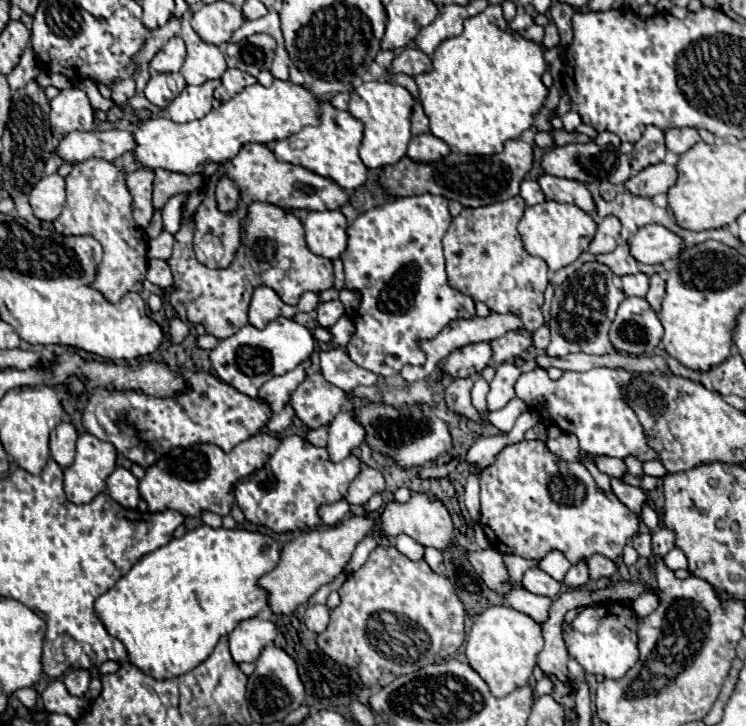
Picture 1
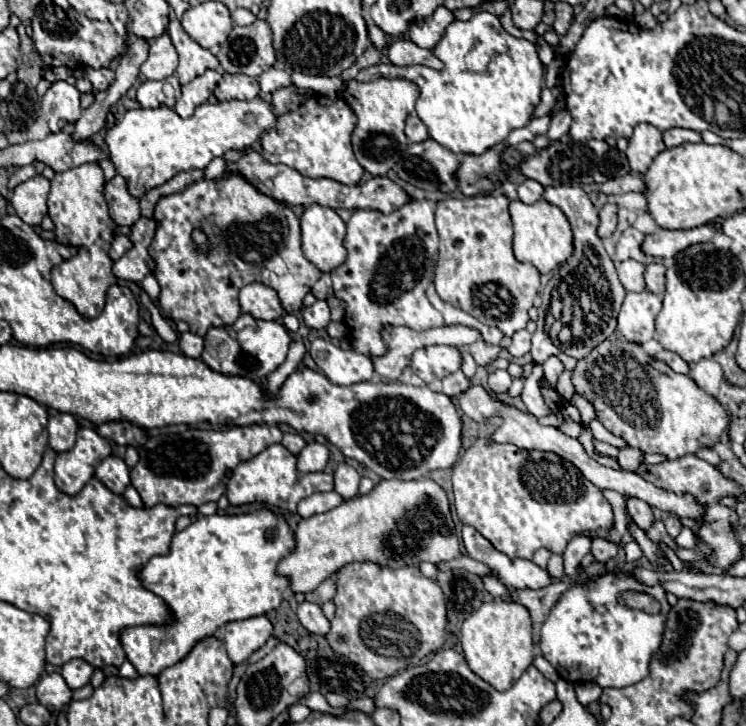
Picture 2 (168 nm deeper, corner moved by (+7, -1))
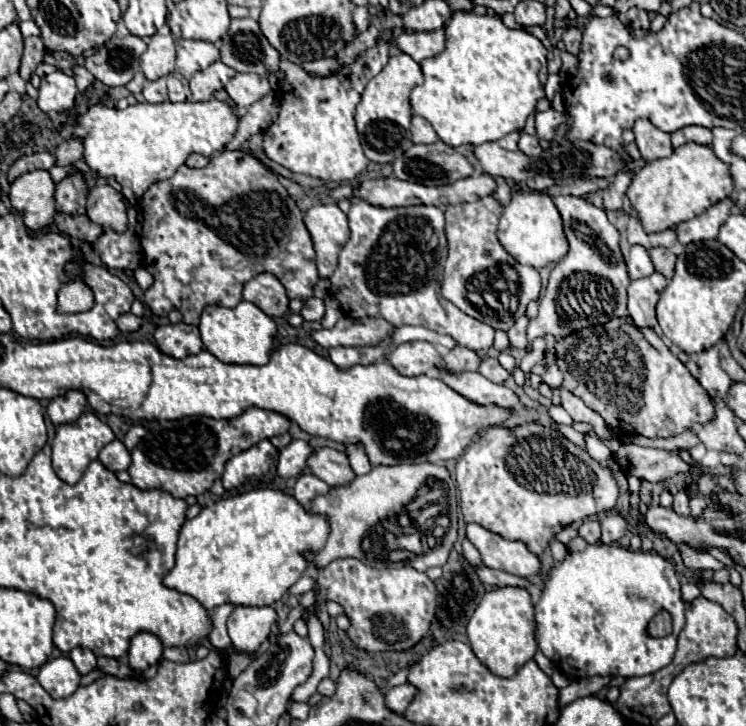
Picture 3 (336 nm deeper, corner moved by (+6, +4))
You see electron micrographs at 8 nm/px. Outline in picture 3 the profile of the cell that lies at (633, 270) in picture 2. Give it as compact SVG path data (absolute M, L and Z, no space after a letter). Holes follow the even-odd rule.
M632 246L630 258L628 258L628 274L632 280L636 278L646 278L654 272L654 264L650 260L650 254L644 246Z

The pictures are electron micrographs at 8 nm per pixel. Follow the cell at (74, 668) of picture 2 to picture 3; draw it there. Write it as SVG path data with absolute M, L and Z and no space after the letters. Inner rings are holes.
M74 648L70 652L70 658L74 662L74 666L78 668L80 674L88 674L90 670L96 668L96 656L92 650L86 650L86 648Z

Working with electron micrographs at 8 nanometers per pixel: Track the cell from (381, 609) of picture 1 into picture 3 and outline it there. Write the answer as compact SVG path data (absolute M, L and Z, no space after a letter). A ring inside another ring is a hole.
M356 558L334 560L318 570L318 598L342 604L350 616L350 640L364 650L408 650L420 642L436 612L436 586L412 566L396 570L376 570Z

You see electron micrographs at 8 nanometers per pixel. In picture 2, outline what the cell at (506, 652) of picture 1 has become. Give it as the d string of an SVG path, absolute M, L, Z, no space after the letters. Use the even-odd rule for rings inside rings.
M483 603L473 615L469 615L469 619L463 621L461 645L469 669L477 671L477 675L481 675L481 679L485 679L497 691L507 691L533 663L535 657L529 611L521 603Z

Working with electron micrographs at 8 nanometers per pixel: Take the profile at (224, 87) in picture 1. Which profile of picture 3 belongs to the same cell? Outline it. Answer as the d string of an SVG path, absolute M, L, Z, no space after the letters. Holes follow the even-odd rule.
M236 74L224 88L228 96L236 102L240 108L248 108L260 98L272 94L270 82L260 78L258 74Z

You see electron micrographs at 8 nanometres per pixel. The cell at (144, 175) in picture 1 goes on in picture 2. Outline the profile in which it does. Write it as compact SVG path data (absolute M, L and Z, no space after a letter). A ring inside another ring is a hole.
M115 175L111 181L107 181L105 199L117 225L133 225L141 219L139 199L129 193L129 185L121 175Z

